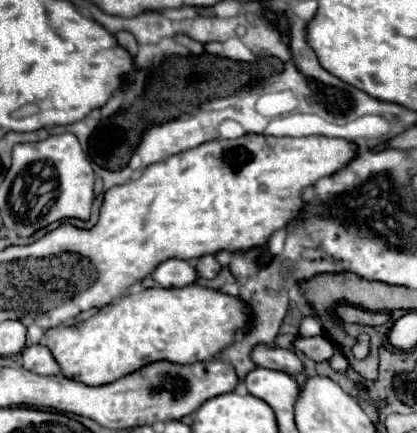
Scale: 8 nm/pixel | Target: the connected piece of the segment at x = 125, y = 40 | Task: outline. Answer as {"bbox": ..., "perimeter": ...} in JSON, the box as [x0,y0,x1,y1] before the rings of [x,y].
{"bbox":[115,31,137,55],"perimeter":[[[119,31],[115,37],[119,39],[119,45],[123,45],[125,49],[129,49],[133,55],[137,53],[137,41],[135,41],[135,37],[133,37],[131,33],[127,33],[127,31]]]}

